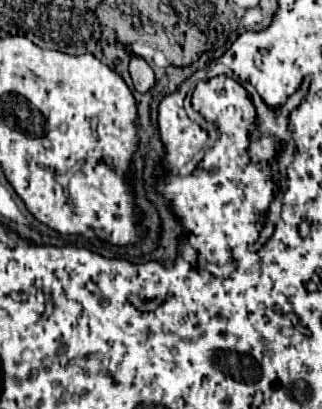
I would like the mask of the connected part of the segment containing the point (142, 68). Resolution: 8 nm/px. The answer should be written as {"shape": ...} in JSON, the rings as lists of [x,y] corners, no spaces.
{"shape":[[[124,46],[124,50],[126,50],[126,54],[130,56],[130,72],[132,72],[134,88],[136,88],[138,92],[150,90],[150,86],[154,84],[154,72],[152,72],[150,64],[148,64],[146,60],[142,60],[140,56],[136,56],[130,46]]]}

